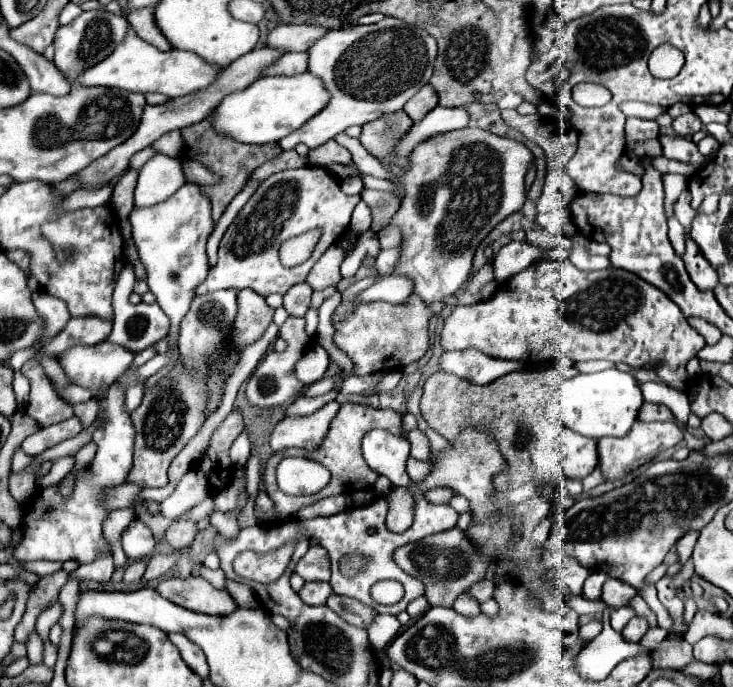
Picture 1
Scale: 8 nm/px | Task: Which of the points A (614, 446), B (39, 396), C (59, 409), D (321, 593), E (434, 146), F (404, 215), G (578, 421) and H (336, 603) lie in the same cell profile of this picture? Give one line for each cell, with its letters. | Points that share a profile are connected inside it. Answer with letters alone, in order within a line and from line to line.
A
B C
D
E F
G
H

